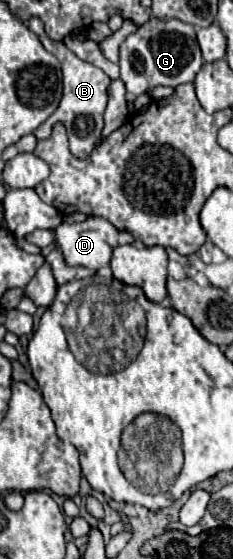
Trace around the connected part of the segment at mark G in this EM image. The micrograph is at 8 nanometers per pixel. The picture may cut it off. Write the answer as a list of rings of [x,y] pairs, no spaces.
[[[151,18],[147,24],[139,26],[135,34],[129,34],[119,46],[119,68],[121,80],[127,86],[127,92],[141,96],[153,86],[179,86],[193,82],[199,68],[203,66],[201,50],[195,38],[195,28],[177,18],[159,20]]]

